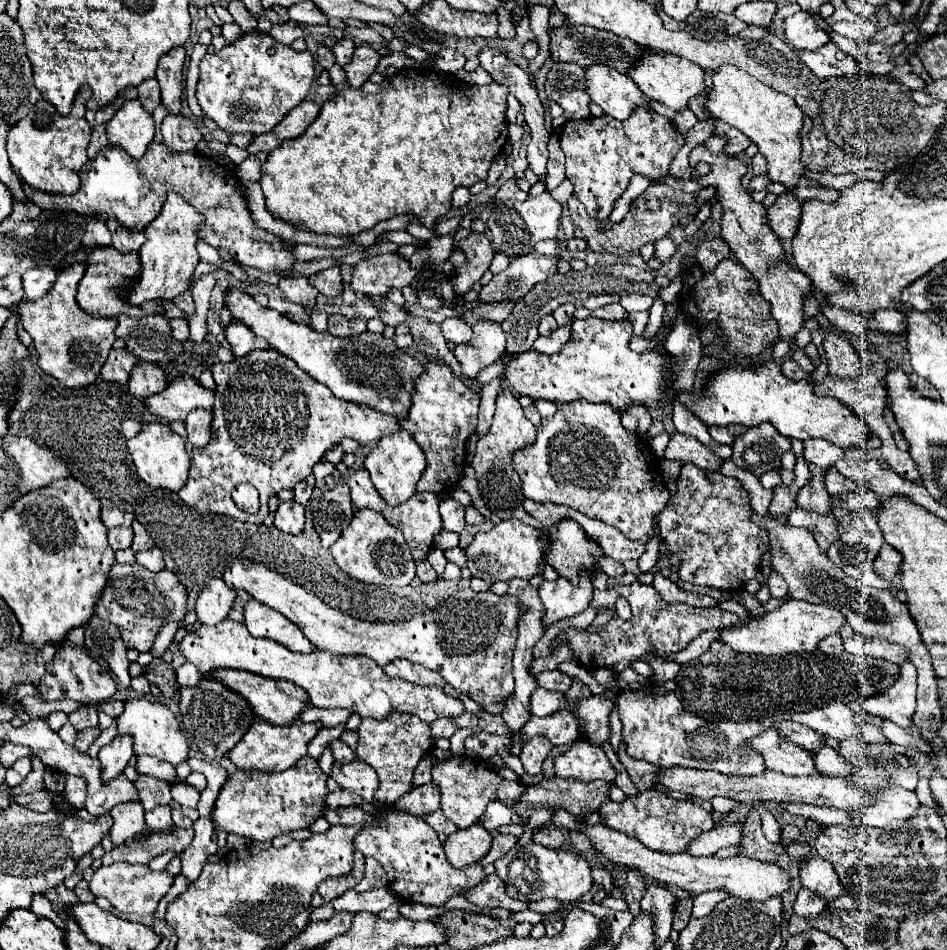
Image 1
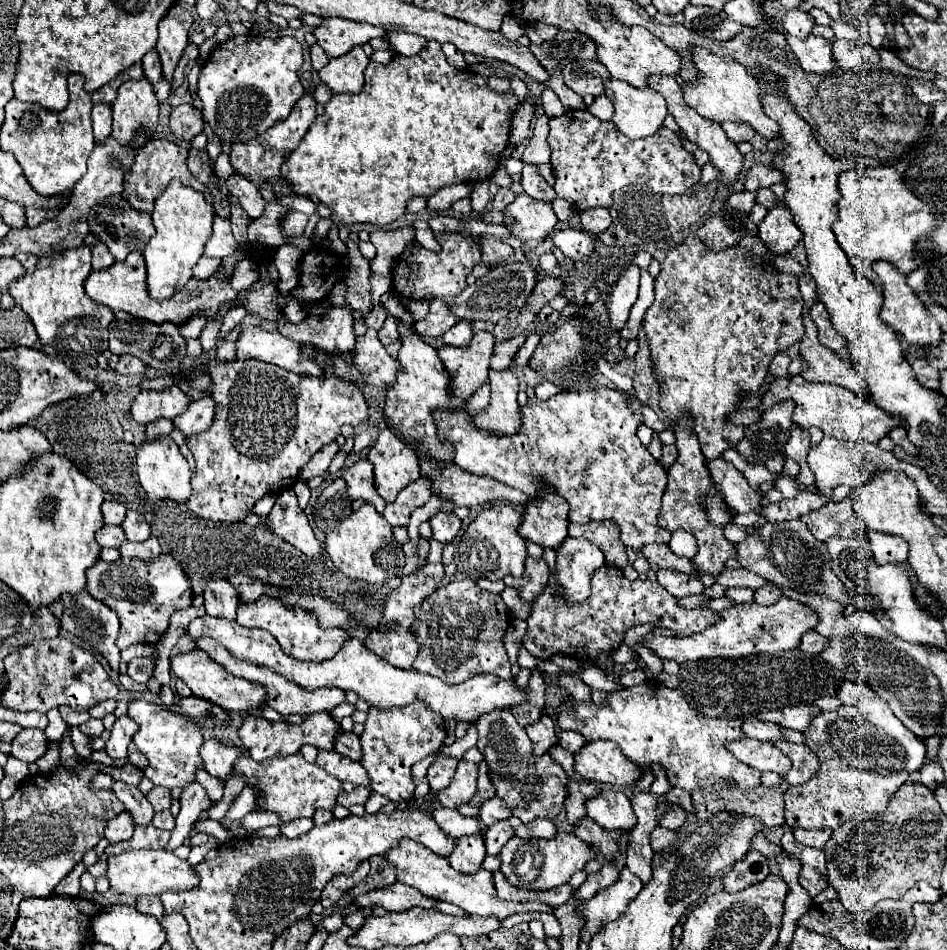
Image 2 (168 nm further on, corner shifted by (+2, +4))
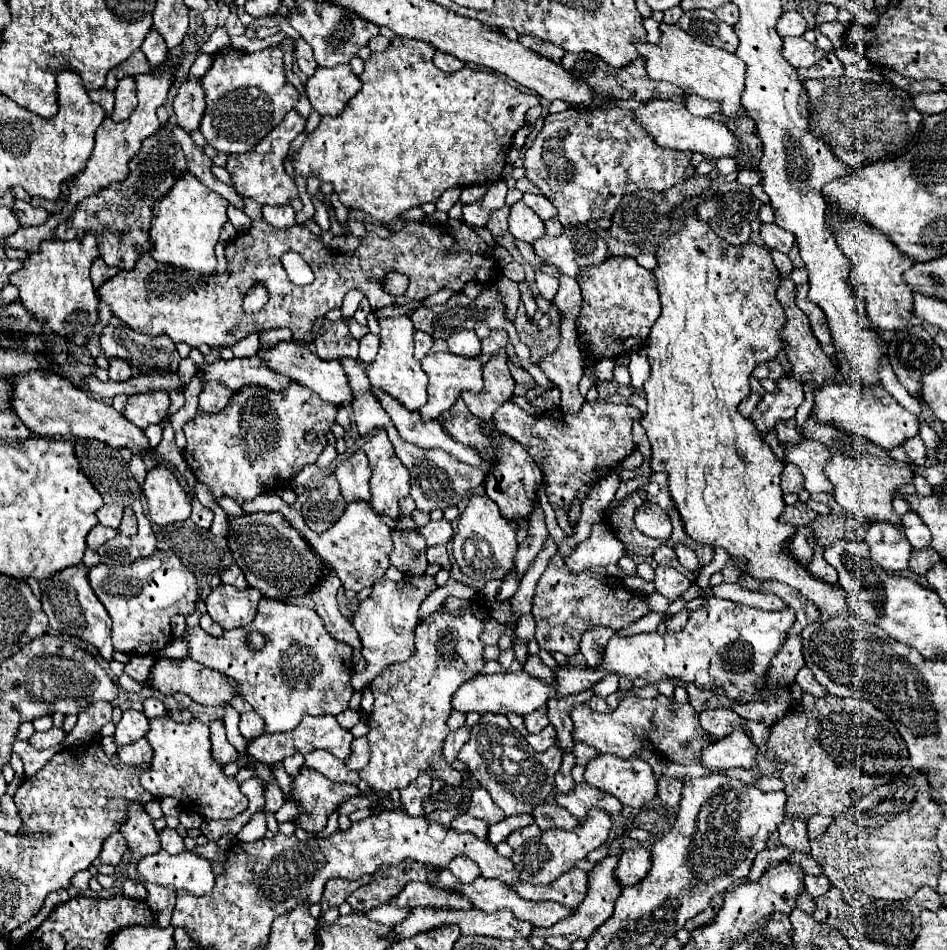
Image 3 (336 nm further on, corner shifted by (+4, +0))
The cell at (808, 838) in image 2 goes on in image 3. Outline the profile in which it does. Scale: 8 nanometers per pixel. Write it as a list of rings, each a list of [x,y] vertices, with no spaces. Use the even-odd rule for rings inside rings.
[[[822,814],[812,816],[812,818],[808,820],[808,836],[810,836],[810,840],[816,840],[818,836],[822,836],[822,834],[828,830],[830,822],[832,822],[832,820],[830,820],[828,816],[822,816]]]

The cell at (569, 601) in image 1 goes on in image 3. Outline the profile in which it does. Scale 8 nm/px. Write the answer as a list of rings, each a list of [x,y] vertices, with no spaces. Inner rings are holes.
[[[600,522],[592,526],[592,532],[584,542],[572,548],[572,552],[564,558],[564,564],[572,574],[580,574],[584,570],[598,570],[616,564],[624,554],[626,550],[614,536],[612,528],[606,522]]]

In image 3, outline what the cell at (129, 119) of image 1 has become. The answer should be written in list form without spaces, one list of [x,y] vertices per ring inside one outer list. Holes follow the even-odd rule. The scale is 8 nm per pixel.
[[[122,78],[114,90],[116,96],[116,104],[114,104],[114,112],[112,112],[112,120],[114,122],[124,122],[136,108],[136,88],[134,88],[134,80],[132,78]]]

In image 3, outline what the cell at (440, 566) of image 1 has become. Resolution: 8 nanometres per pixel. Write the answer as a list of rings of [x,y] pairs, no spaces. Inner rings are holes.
[[[392,530],[394,554],[390,556],[392,564],[404,574],[424,574],[426,572],[426,542],[416,530],[396,532]]]

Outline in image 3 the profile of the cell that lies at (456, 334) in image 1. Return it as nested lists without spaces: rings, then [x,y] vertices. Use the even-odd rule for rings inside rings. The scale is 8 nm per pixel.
[[[462,330],[448,338],[448,350],[460,356],[478,356],[480,354],[480,342],[474,330]]]

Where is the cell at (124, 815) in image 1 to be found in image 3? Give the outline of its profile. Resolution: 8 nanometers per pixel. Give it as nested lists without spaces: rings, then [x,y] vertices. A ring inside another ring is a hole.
[[[114,832],[112,836],[108,836],[108,838],[104,840],[104,846],[102,846],[100,858],[102,858],[104,864],[118,866],[120,860],[122,860],[124,850],[126,850],[126,838],[122,836],[122,832]]]

